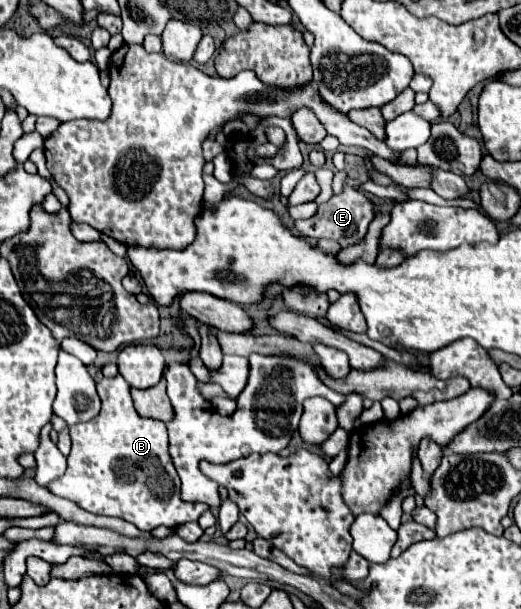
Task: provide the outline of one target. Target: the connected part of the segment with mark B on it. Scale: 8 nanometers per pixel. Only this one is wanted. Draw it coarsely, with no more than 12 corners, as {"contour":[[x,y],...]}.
{"contour":[[118,374],[48,488],[140,530],[198,520],[164,422]]}

